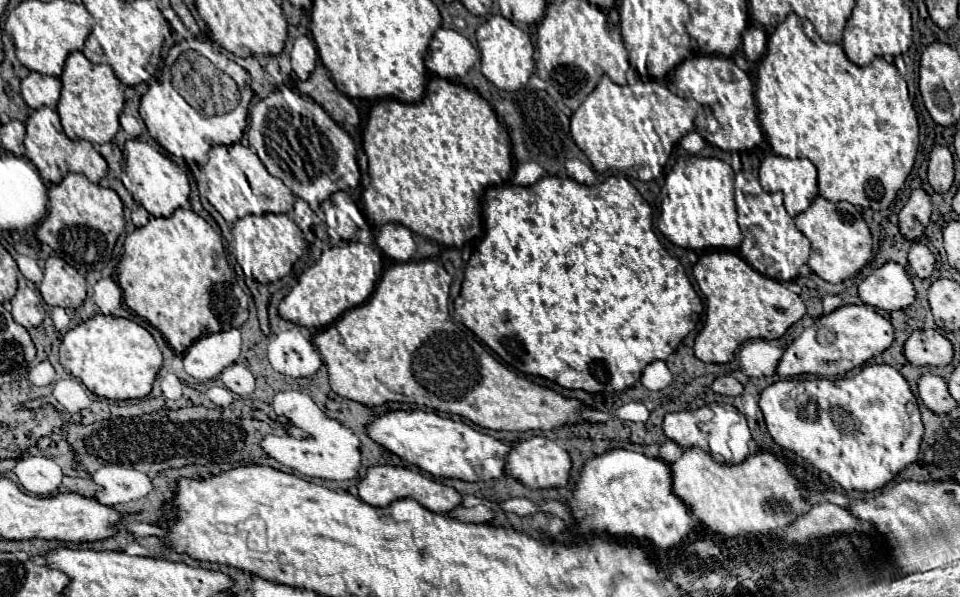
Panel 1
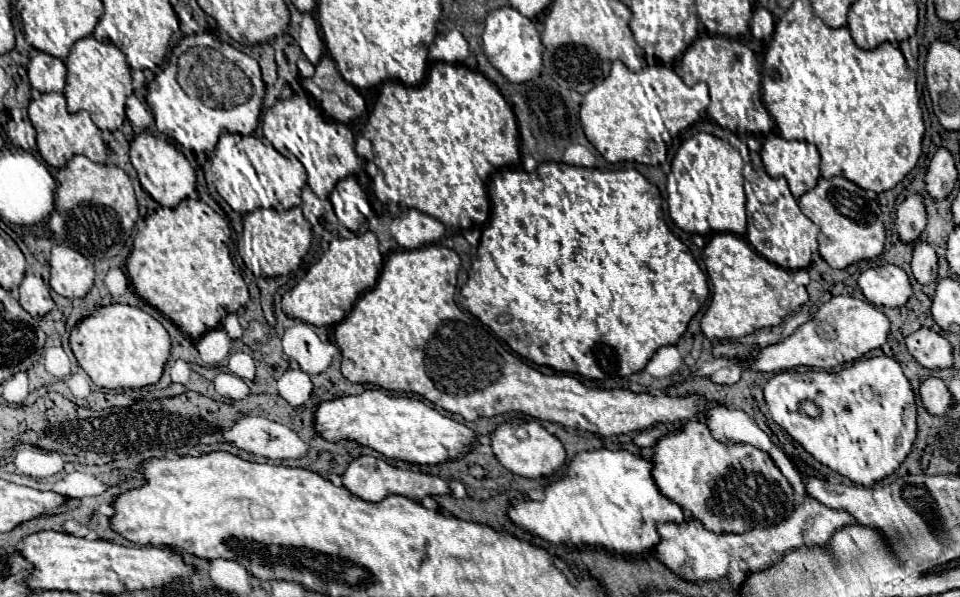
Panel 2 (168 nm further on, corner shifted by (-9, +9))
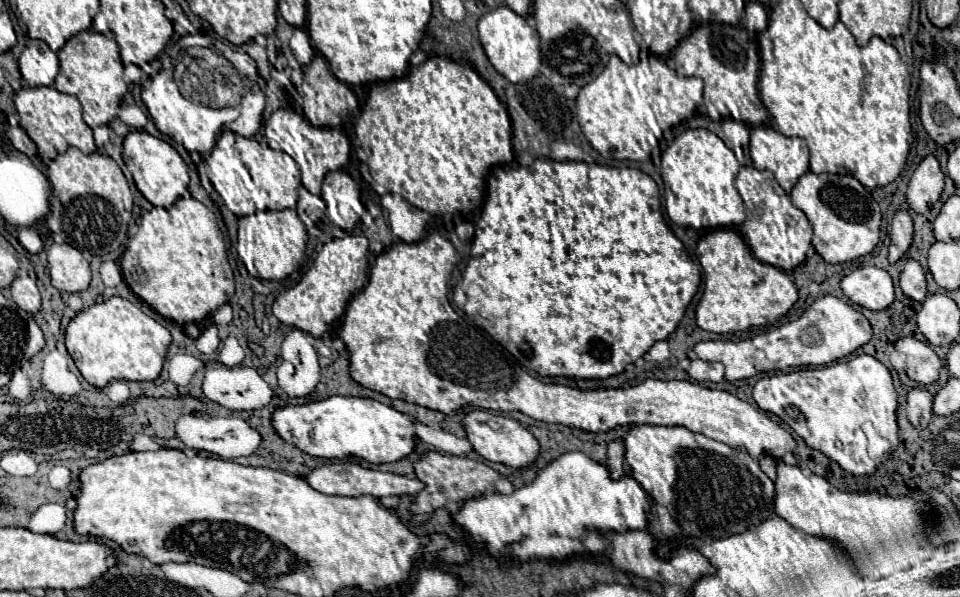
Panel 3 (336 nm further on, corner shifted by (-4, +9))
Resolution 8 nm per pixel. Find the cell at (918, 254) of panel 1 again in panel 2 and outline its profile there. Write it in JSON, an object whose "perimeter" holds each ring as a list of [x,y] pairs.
{"perimeter":[[[919,240],[913,250],[911,272],[921,284],[929,284],[937,278],[937,254],[929,242]]]}

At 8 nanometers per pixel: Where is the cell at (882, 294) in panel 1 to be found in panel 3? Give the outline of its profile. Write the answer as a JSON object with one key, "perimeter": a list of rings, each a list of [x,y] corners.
{"perimeter":[[[856,268],[842,278],[840,288],[854,304],[866,310],[886,310],[894,302],[892,278],[882,268]]]}

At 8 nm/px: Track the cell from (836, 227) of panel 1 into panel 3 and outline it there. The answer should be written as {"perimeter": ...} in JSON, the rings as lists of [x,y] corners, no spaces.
{"perimeter":[[[806,172],[790,192],[792,204],[800,208],[812,228],[812,246],[830,264],[848,262],[870,254],[880,240],[880,206],[852,174],[814,174]]]}

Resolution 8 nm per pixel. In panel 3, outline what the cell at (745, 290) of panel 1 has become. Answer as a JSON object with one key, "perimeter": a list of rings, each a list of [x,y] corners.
{"perimeter":[[[712,230],[698,242],[698,262],[704,270],[704,292],[696,306],[696,324],[708,332],[730,334],[750,326],[774,324],[798,300],[798,290],[780,268],[756,260],[736,230]]]}

